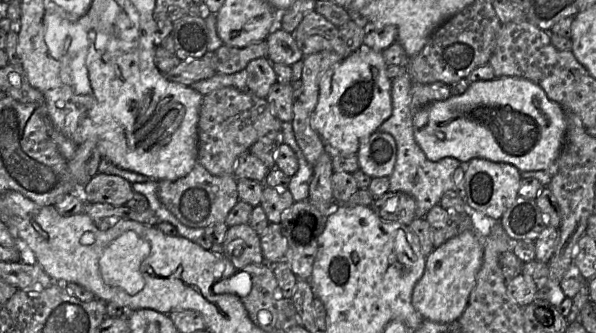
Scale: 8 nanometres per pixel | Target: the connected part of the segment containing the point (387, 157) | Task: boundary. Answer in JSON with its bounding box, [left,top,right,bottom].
[357,130,397,178]

